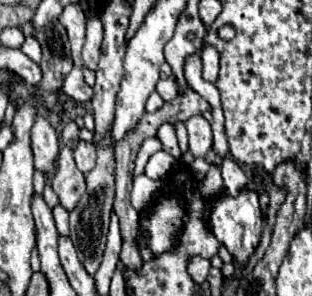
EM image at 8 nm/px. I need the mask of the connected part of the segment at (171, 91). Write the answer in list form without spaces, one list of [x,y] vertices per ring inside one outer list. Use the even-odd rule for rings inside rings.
[[[169,76],[167,80],[159,80],[159,84],[157,84],[157,92],[163,100],[173,100],[179,94],[179,90],[181,88],[179,88],[175,76]]]

